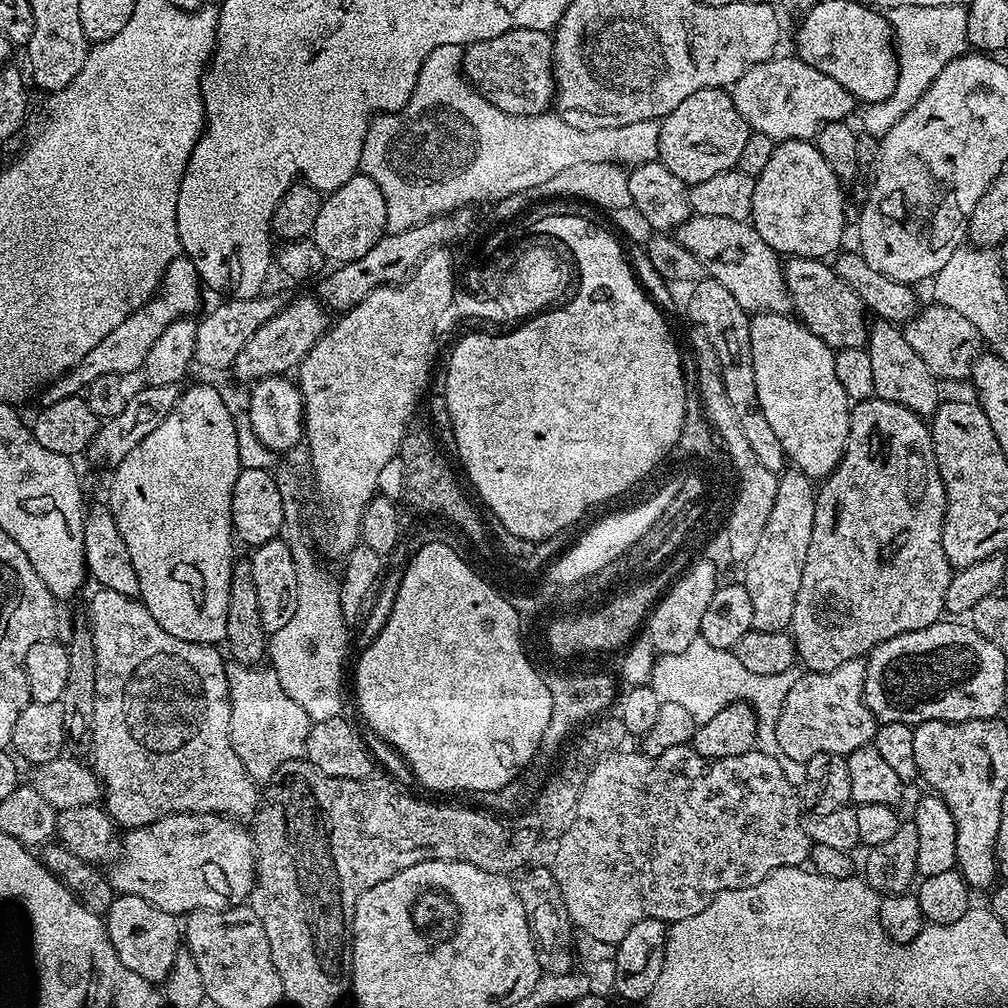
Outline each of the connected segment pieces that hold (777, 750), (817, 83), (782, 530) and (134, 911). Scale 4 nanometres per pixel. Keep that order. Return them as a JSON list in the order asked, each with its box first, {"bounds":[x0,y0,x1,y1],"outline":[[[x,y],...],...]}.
[{"bounds":[650,638,806,790],"outline":[[[697,638],[690,642],[690,646],[686,646],[686,650],[678,650],[678,654],[660,654],[655,657],[650,687],[654,694],[658,694],[661,702],[674,702],[684,707],[689,714],[694,714],[697,724],[710,722],[718,710],[739,700],[749,704],[756,712],[756,743],[759,751],[774,757],[778,766],[782,766],[782,774],[786,774],[786,782],[800,790],[806,782],[804,761],[786,758],[776,737],[778,718],[782,714],[786,694],[790,694],[790,686],[794,686],[796,678],[795,671],[753,674],[746,670],[746,666],[742,666],[742,662],[738,662],[729,649],[710,646],[710,642]]]},{"bounds":[730,54,858,142],"outline":[[[780,54],[766,62],[755,64],[750,70],[746,70],[746,74],[742,74],[742,78],[738,78],[736,84],[731,85],[730,95],[734,106],[742,114],[749,129],[766,134],[771,140],[777,142],[781,140],[812,140],[825,124],[833,124],[839,120],[847,121],[848,115],[856,107],[858,108],[856,97],[852,96],[850,90],[846,90],[846,86],[834,82],[834,78],[830,78],[830,74],[822,74],[822,70],[814,70],[814,66],[802,62],[795,54],[789,54],[789,56]]]},{"bounds":[742,470,816,632],"outline":[[[788,470],[778,479],[778,492],[774,494],[774,506],[770,518],[766,518],[762,538],[754,546],[754,554],[742,564],[742,583],[746,594],[750,594],[750,606],[754,606],[755,631],[782,632],[791,625],[794,598],[798,598],[802,566],[806,566],[806,550],[810,550],[810,534],[814,530],[816,493],[814,481],[804,472]]]},{"bounds":[102,894,182,986],"outline":[[[120,894],[103,917],[102,928],[125,973],[146,978],[153,986],[167,980],[182,944],[182,928],[177,917],[166,910],[158,910],[158,906],[146,902],[146,898]]]}]

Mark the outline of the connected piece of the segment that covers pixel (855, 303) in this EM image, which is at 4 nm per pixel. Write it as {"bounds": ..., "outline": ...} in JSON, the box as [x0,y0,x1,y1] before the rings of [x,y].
{"bounds":[784,256,870,350],"outline":[[[808,256],[791,257],[784,264],[784,281],[800,323],[822,338],[826,346],[834,350],[854,350],[867,345],[870,320],[865,306],[831,263],[823,259],[811,260]]]}

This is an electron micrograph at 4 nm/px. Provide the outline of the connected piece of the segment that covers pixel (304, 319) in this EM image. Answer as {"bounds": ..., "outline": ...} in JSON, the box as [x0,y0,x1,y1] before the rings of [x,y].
{"bounds":[231,295,330,382],"outline":[[[315,295],[300,296],[283,305],[266,326],[258,326],[258,331],[246,346],[242,346],[242,354],[232,364],[231,375],[240,380],[255,382],[265,380],[267,376],[284,376],[288,371],[299,369],[306,354],[324,336],[330,327],[329,313],[322,307],[321,301]]]}

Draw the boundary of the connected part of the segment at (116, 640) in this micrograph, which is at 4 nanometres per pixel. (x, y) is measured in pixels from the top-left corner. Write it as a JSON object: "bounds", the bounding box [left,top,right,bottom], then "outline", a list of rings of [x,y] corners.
{"bounds":[86,587,258,830],"outline":[[[97,587],[95,591],[92,601],[88,604],[88,620],[86,620],[87,627],[92,630],[94,654],[96,655],[96,677],[94,678],[96,697],[94,698],[94,718],[92,719],[90,745],[92,760],[90,759],[90,764],[101,782],[102,807],[108,813],[108,817],[124,830],[141,828],[158,818],[169,816],[172,812],[214,812],[227,814],[232,818],[255,817],[258,807],[258,784],[252,779],[246,766],[242,766],[242,758],[238,758],[232,745],[228,670],[221,649],[215,644],[195,644],[174,638],[174,634],[166,634],[166,630],[162,630],[162,626],[158,626],[158,622],[154,622],[150,610],[146,610],[146,606],[139,599],[126,594],[118,594],[118,590],[109,588]]]}

